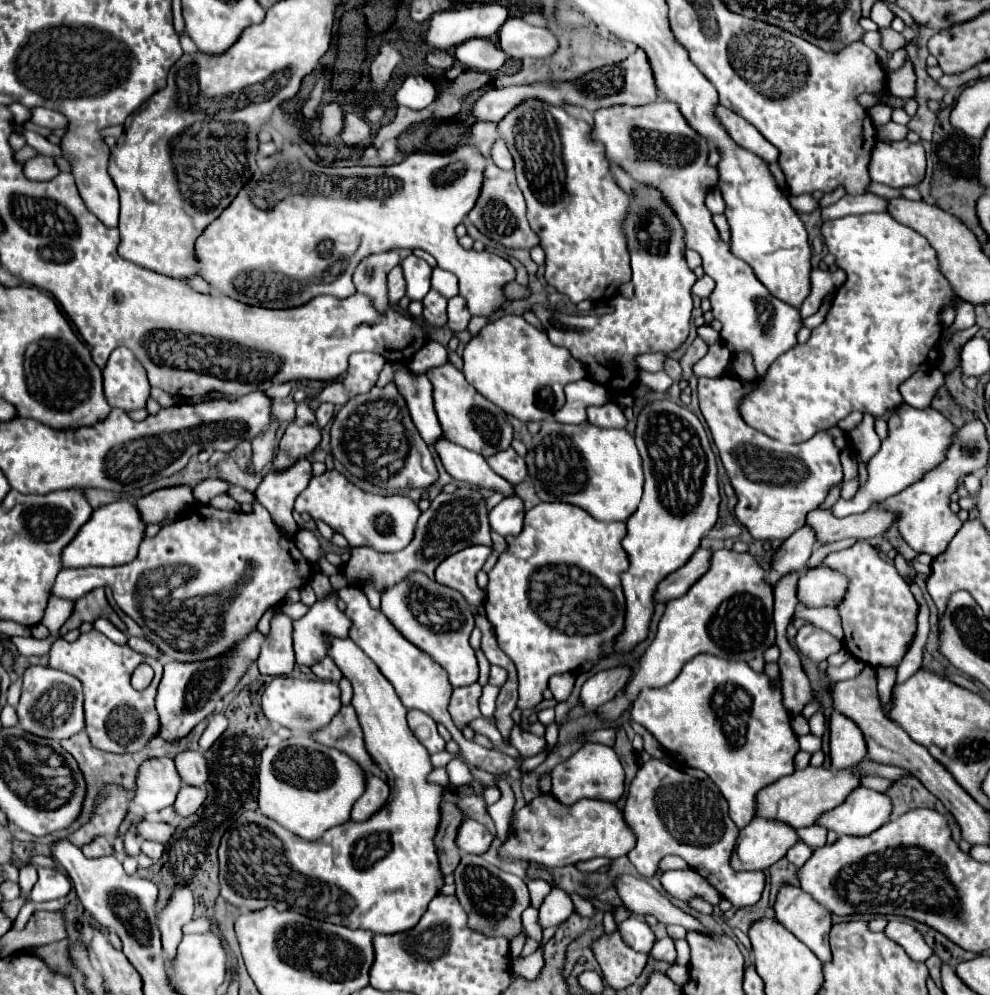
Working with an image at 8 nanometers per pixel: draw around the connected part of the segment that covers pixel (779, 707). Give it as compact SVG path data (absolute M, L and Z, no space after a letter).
M699 655L699 657L693 657L693 659L681 669L679 677L677 677L675 681L671 681L669 685L665 685L665 687L661 687L661 689L643 689L643 691L639 693L639 697L637 697L637 703L635 703L633 709L631 709L631 719L633 719L635 723L643 725L643 727L663 745L663 749L669 753L669 757L673 757L677 763L687 765L687 767L701 769L701 771L705 771L705 773L711 777L711 781L719 787L719 791L721 791L723 797L727 799L731 821L733 821L739 829L743 829L743 827L755 817L755 791L759 791L763 785L773 783L775 779L781 779L781 777L791 775L791 773L795 771L795 769L793 769L793 757L795 757L795 753L799 751L799 743L797 743L797 737L795 737L795 733L793 733L793 729L791 729L791 725L789 725L791 715L785 711L785 707L783 707L783 703L781 703L781 685L777 685L775 689L771 689L767 675L765 675L765 673L757 675L747 663L731 663L731 661L727 661L727 659L719 659L719 657L713 657L713 655Z

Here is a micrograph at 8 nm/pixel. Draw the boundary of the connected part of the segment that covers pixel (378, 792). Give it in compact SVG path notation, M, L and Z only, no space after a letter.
M367 775L367 789L361 795L361 799L355 801L353 811L351 811L351 819L359 821L367 821L369 817L373 817L379 809L383 809L383 805L387 805L389 799L389 785L381 779L373 779L373 775Z

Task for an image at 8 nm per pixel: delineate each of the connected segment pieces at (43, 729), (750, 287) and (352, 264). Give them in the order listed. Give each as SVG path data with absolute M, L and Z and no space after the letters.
M31 665L23 673L23 693L17 705L19 725L33 735L47 739L67 739L85 729L83 685L77 677L49 665Z
M667 99L641 107L603 107L595 111L593 131L595 139L605 143L605 155L609 161L621 165L629 175L633 175L635 181L653 183L653 187L659 187L667 195L667 201L685 227L685 245L701 255L705 273L715 279L715 289L709 295L709 301L715 319L723 325L721 339L725 347L733 355L743 351L751 353L757 375L765 375L767 367L777 357L797 345L797 333L803 327L803 317L799 309L773 297L755 277L753 269L745 261L731 255L729 245L719 239L711 211L705 207L705 195L719 183L717 167L707 161L707 139L687 123L677 103Z
M459 147L447 155L413 153L397 165L359 171L363 179L371 179L371 183L375 183L371 199L319 199L319 195L287 195L287 199L271 199L271 203L261 209L255 203L255 195L243 187L227 211L223 211L219 219L207 225L197 237L195 255L199 263L199 275L215 291L241 303L269 309L287 309L303 305L317 295L333 295L339 299L351 297L355 293L351 275L367 255L391 249L423 249L437 259L441 269L457 275L459 295L467 301L471 315L491 315L503 305L503 285L515 279L515 269L507 259L495 253L463 249L455 237L455 227L473 209L475 199L479 197L483 167L487 161L477 153L479 151L473 147Z

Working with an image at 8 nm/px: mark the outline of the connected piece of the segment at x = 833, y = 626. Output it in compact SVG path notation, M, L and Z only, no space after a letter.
M835 607L802 608L795 611L792 620L798 618L828 631L840 641L843 639L841 618Z

